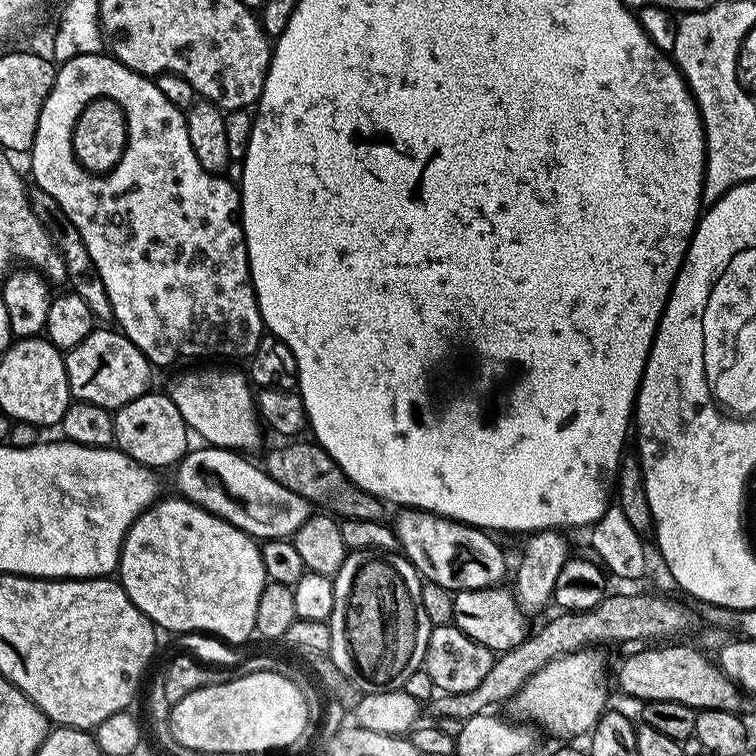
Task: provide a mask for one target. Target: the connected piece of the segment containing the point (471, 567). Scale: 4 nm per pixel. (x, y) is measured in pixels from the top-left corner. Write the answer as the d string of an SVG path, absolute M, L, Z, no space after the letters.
M401 509L392 529L403 555L429 583L457 593L497 587L506 574L506 556L487 531L420 509Z

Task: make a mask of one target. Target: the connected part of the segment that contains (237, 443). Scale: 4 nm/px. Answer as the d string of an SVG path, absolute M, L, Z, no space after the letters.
M188 368L180 372L166 387L166 395L178 406L178 414L193 433L201 436L205 445L214 448L231 448L233 453L252 452L260 444L262 417L258 411L258 396L247 375L236 368Z

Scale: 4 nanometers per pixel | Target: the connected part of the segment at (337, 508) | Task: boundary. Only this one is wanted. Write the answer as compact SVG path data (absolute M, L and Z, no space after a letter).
M288 442L285 448L276 448L264 460L264 468L267 479L286 486L286 490L294 490L294 494L304 496L315 505L322 504L333 515L341 519L362 518L383 523L387 517L387 505L380 497L362 491L356 484L351 483L345 476L345 472L336 465L334 458L319 444L296 444L300 442Z

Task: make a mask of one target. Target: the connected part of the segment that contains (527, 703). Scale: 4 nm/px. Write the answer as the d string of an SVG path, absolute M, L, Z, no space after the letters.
M591 646L578 649L576 652L562 654L542 666L534 673L515 694L514 705L520 716L525 716L537 729L545 728L552 736L580 736L591 733L597 720L605 711L604 703L608 700L608 668L604 665L604 656L599 647Z

